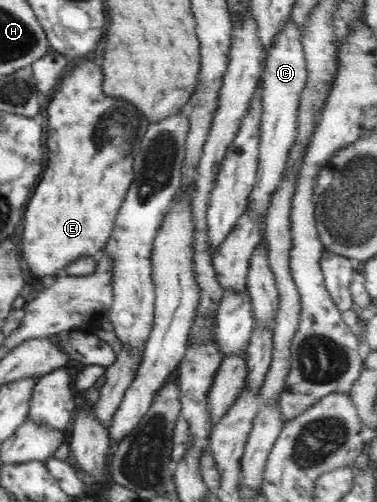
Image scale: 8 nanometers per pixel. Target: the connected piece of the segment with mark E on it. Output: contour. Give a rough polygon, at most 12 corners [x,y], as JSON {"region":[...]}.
{"region":[[81,61],[47,105],[27,203],[39,278],[99,256],[149,121]]}

